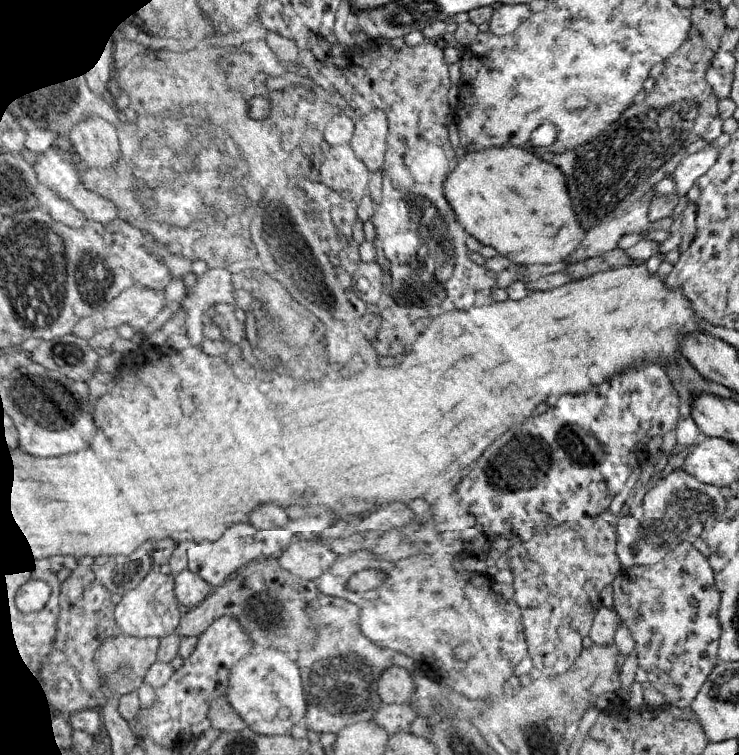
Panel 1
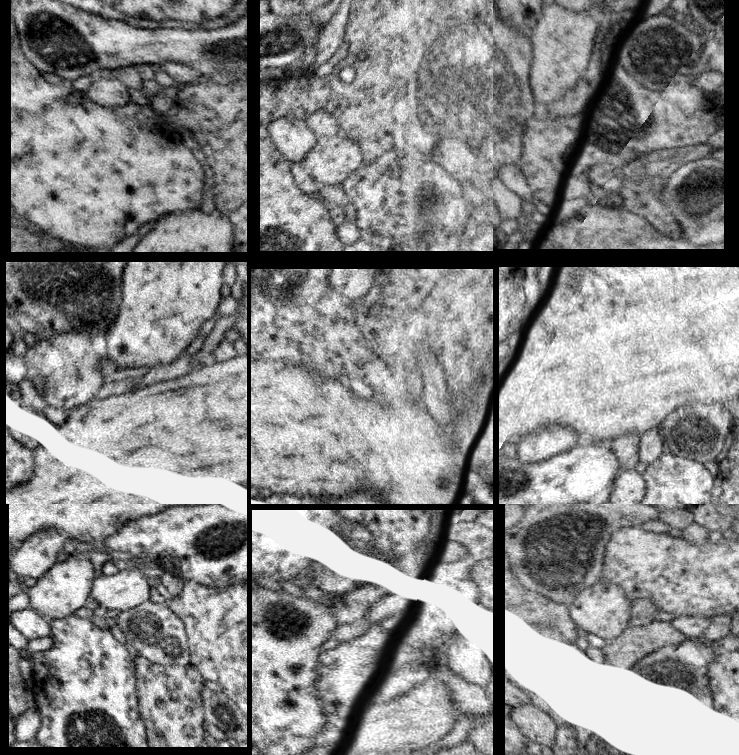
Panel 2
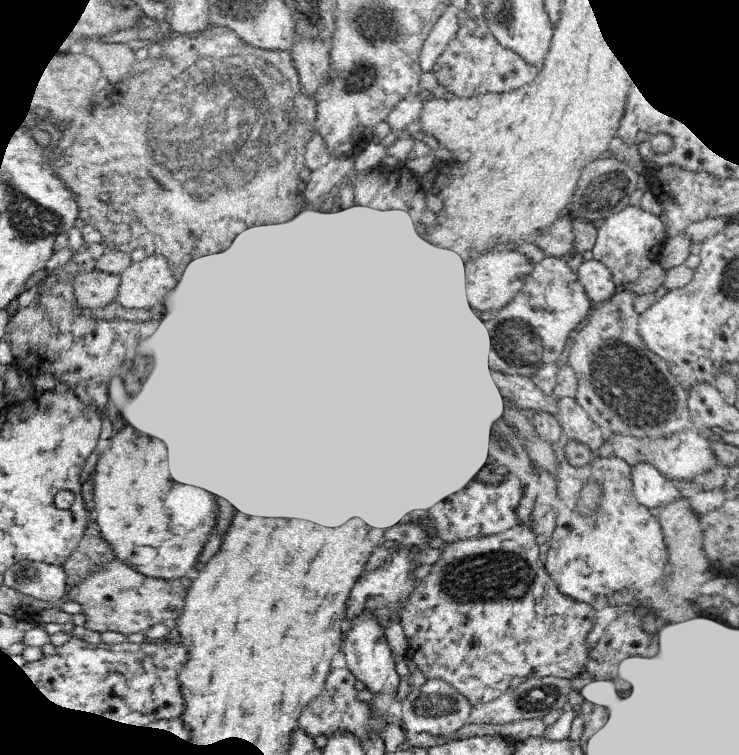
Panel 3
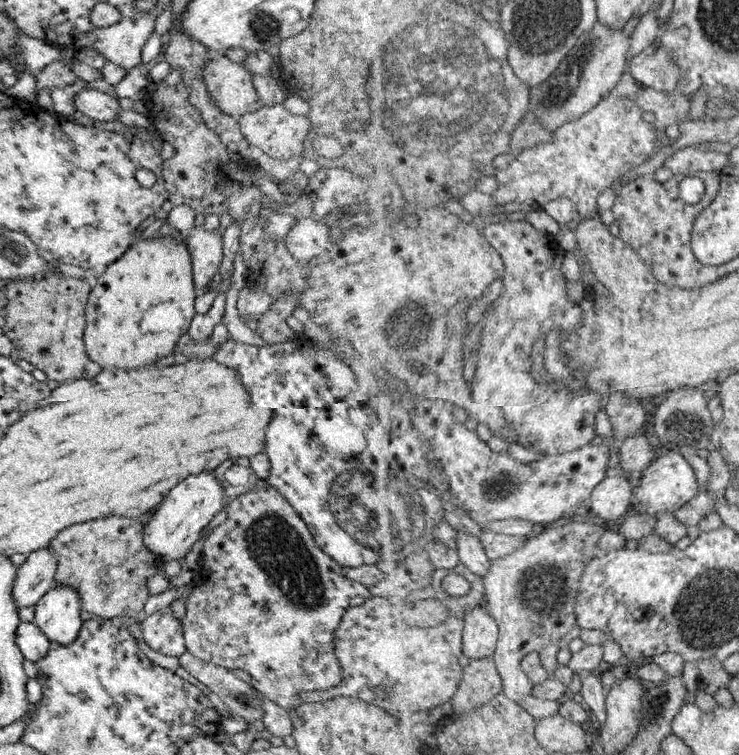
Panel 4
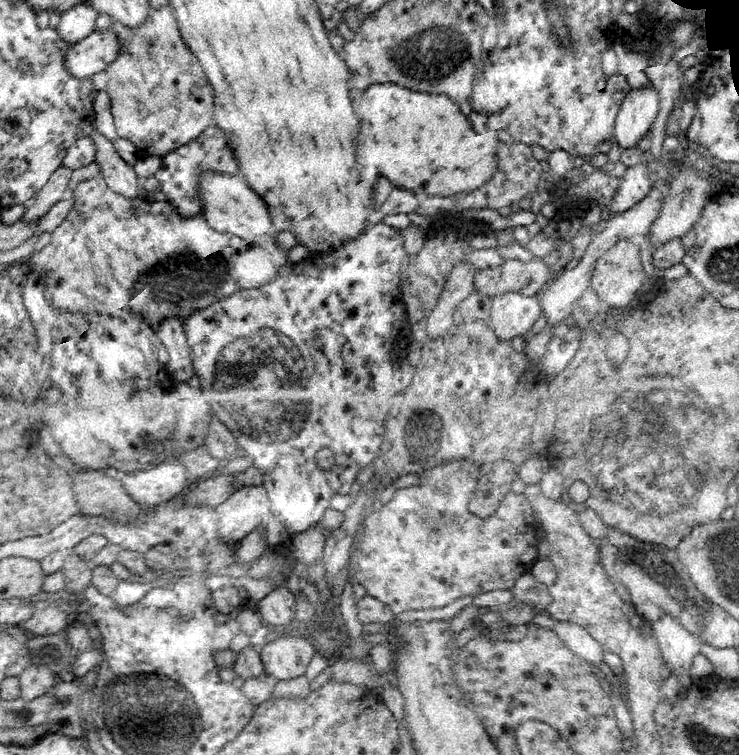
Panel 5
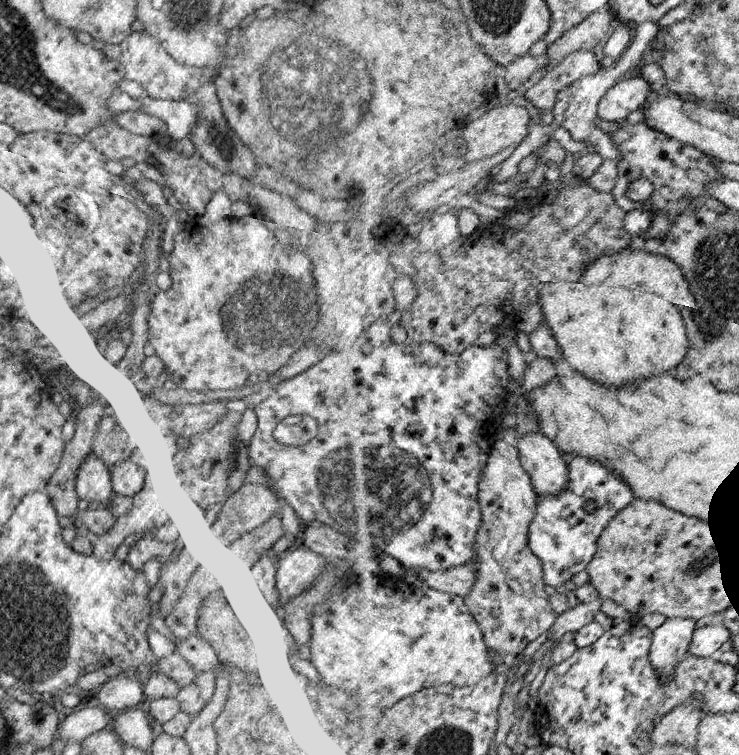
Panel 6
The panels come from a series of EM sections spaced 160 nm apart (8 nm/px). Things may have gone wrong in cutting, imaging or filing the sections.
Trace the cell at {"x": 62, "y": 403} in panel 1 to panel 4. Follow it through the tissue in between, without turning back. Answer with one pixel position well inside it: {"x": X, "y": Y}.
{"x": 738, "y": 220}

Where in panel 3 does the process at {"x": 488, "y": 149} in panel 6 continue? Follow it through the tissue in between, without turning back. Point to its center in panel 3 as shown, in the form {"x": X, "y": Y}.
{"x": 154, "y": 280}

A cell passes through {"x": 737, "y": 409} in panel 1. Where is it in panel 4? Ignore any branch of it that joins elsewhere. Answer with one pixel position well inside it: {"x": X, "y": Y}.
{"x": 57, "y": 614}

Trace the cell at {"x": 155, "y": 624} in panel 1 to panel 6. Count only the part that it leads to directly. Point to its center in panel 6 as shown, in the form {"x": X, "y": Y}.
{"x": 91, "y": 481}

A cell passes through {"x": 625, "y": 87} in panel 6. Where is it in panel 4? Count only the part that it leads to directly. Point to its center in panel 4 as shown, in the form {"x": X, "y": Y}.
{"x": 99, "y": 107}

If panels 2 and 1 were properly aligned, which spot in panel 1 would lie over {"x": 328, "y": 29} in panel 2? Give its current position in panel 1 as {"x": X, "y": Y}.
{"x": 295, "y": 36}

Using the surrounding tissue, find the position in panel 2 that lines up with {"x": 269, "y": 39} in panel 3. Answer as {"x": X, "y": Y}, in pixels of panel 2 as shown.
{"x": 538, "y": 75}

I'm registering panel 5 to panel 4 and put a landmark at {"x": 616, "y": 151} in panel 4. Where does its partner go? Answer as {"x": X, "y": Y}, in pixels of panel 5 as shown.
{"x": 623, "y": 652}

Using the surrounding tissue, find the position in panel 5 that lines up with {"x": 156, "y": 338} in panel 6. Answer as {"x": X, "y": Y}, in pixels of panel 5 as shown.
{"x": 411, "y": 605}

